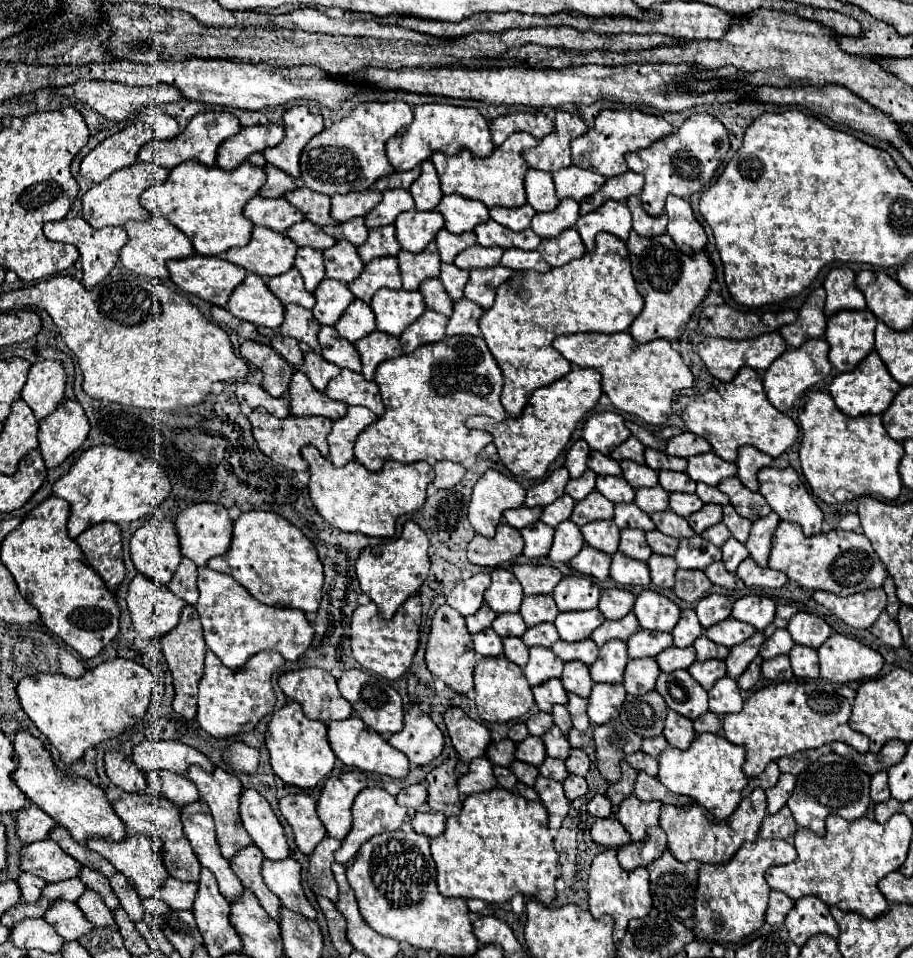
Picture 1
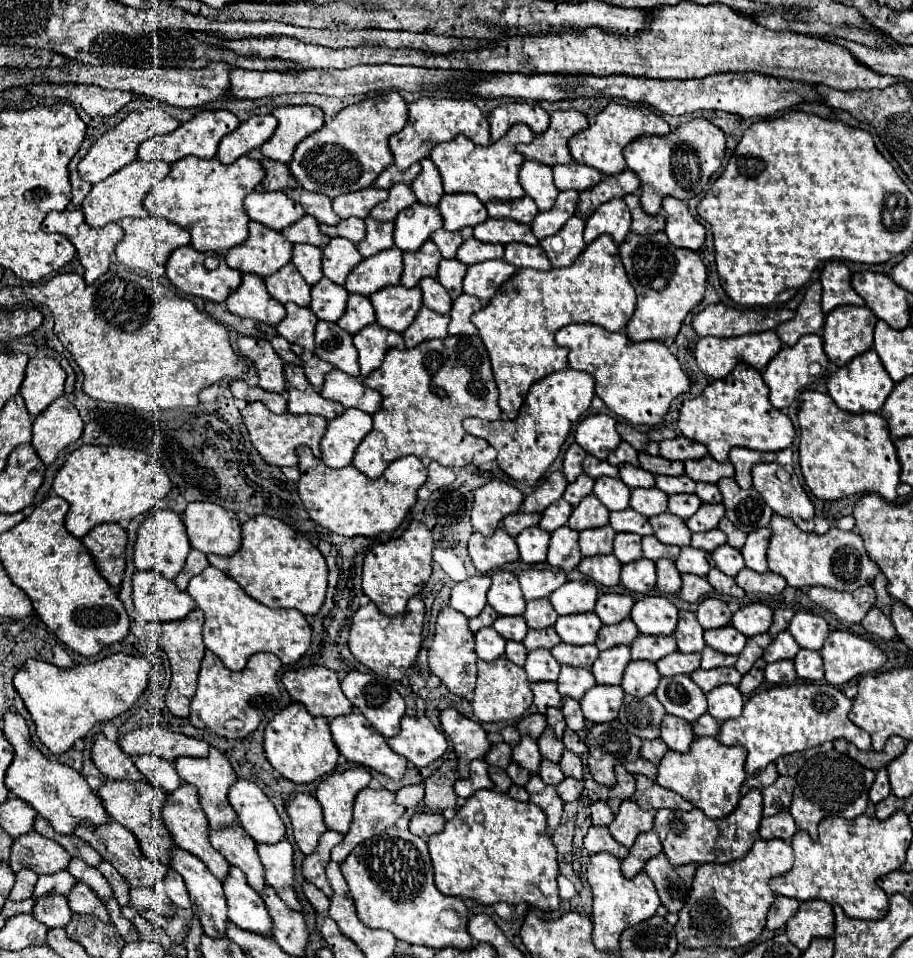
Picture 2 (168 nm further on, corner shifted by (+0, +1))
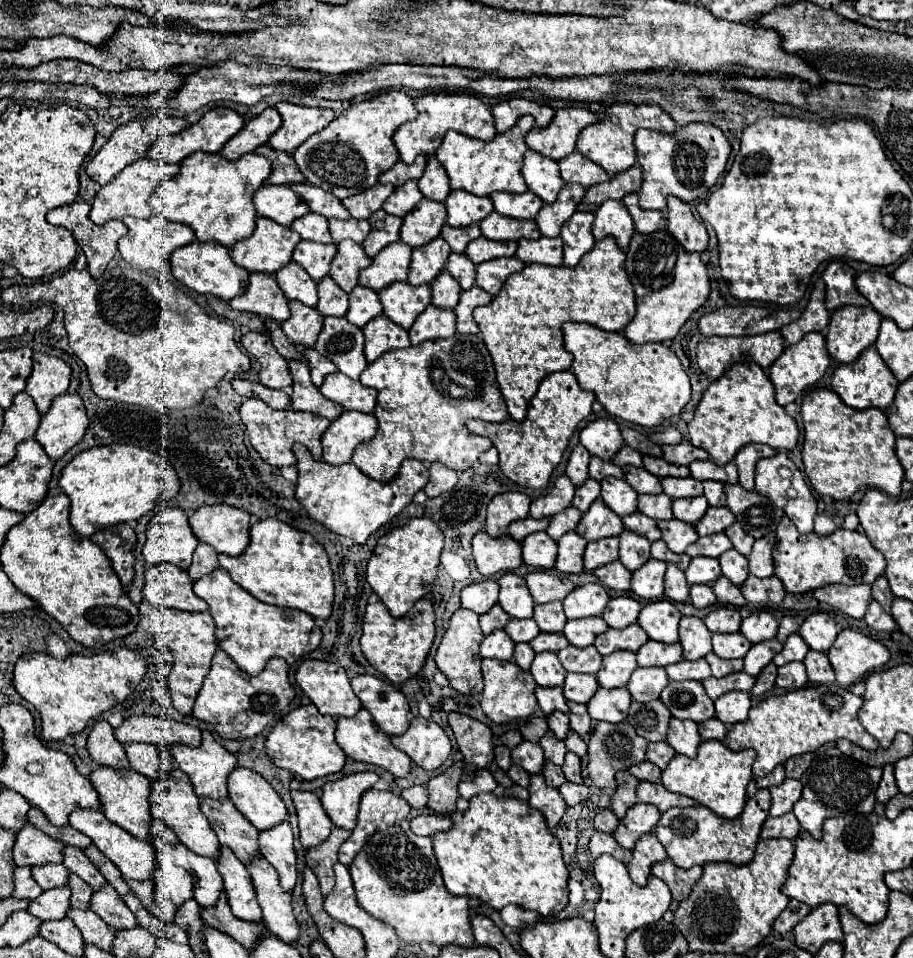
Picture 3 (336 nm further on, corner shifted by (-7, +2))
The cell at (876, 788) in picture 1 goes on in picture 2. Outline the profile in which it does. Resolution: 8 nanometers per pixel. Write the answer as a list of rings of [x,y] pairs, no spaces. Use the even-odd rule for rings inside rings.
[[[881,768],[877,772],[877,778],[875,778],[873,786],[871,786],[871,802],[877,804],[877,802],[885,800],[889,794],[891,794],[891,786],[889,786],[889,780],[887,780],[887,770]]]

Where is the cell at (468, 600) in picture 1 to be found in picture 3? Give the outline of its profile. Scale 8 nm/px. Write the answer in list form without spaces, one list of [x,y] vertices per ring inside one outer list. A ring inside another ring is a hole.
[[[482,581],[462,589],[462,607],[470,609],[478,615],[484,615],[492,609],[498,601],[498,583],[496,581]]]

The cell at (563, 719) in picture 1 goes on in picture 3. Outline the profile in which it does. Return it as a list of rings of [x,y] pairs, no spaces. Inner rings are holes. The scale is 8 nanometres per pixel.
[[[554,711],[552,715],[548,715],[548,717],[546,717],[546,721],[548,721],[550,731],[552,731],[558,739],[564,739],[564,737],[566,737],[566,733],[570,731],[568,715],[566,715],[566,713],[562,713],[562,711]]]

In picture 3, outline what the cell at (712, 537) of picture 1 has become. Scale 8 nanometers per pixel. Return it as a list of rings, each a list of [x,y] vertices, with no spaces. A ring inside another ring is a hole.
[[[718,533],[718,535],[706,535],[706,537],[700,537],[696,543],[692,543],[686,553],[690,557],[714,557],[718,559],[724,551],[732,549],[732,543],[730,539],[724,535],[724,533]]]

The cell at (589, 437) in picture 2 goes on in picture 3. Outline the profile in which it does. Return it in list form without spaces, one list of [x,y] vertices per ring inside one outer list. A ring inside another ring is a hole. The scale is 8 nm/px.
[[[596,419],[580,431],[580,443],[592,455],[598,455],[600,459],[610,461],[614,457],[614,453],[618,453],[618,449],[622,449],[624,439],[622,439],[614,419]]]

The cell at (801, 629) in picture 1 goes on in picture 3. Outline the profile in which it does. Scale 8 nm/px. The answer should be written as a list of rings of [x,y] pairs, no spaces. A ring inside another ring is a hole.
[[[812,613],[804,619],[800,627],[800,635],[810,649],[826,653],[838,635],[838,627],[828,613]]]

